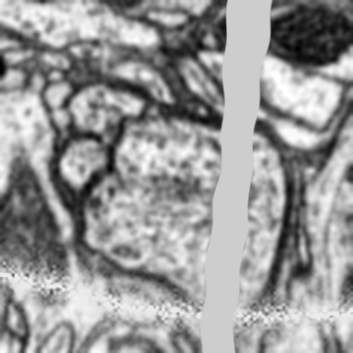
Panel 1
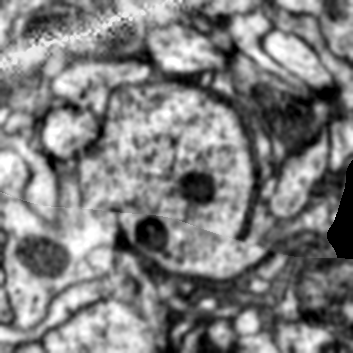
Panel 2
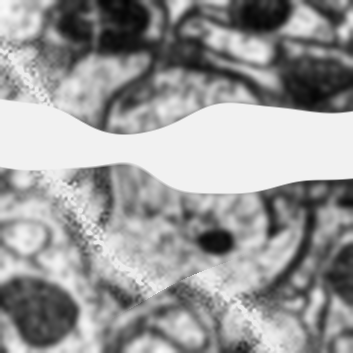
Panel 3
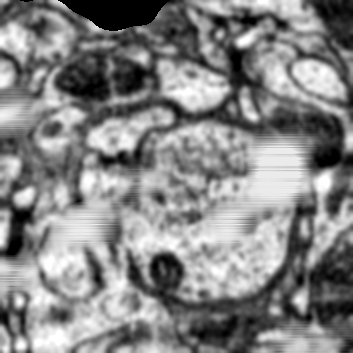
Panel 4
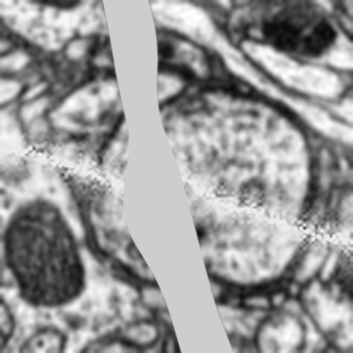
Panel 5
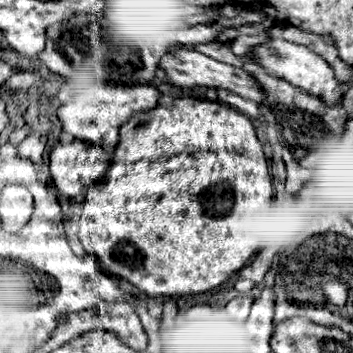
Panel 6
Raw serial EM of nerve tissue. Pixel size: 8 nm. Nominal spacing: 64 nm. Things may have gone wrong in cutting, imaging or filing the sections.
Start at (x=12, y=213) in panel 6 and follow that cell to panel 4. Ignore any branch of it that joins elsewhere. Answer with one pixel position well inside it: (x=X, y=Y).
(x=68, y=268)

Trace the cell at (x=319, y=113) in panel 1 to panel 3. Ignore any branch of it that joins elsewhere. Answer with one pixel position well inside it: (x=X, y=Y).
(x=235, y=44)

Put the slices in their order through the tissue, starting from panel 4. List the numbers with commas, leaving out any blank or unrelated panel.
4, 2, 6, 3, 5, 1

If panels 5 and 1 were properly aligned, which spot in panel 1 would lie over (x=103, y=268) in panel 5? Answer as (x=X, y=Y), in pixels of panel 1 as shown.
(x=87, y=264)

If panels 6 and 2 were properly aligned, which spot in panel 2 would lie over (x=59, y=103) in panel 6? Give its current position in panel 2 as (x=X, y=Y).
(x=51, y=76)

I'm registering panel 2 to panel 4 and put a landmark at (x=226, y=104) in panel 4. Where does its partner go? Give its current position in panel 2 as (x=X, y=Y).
(x=203, y=69)

